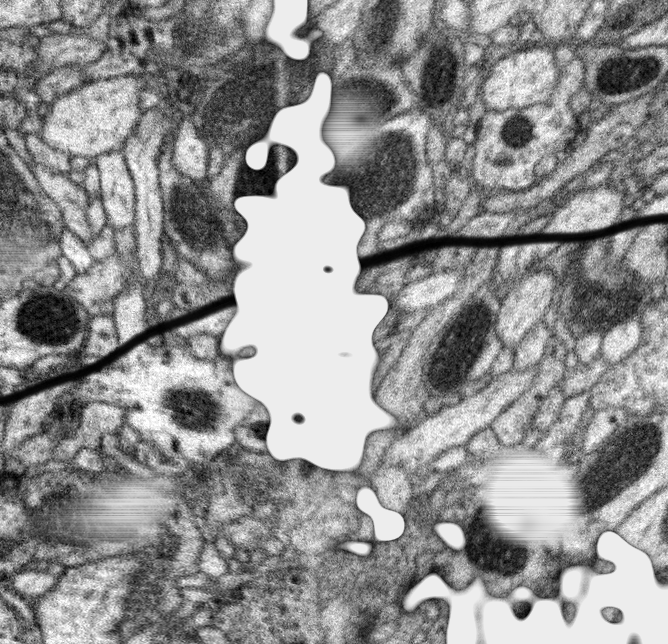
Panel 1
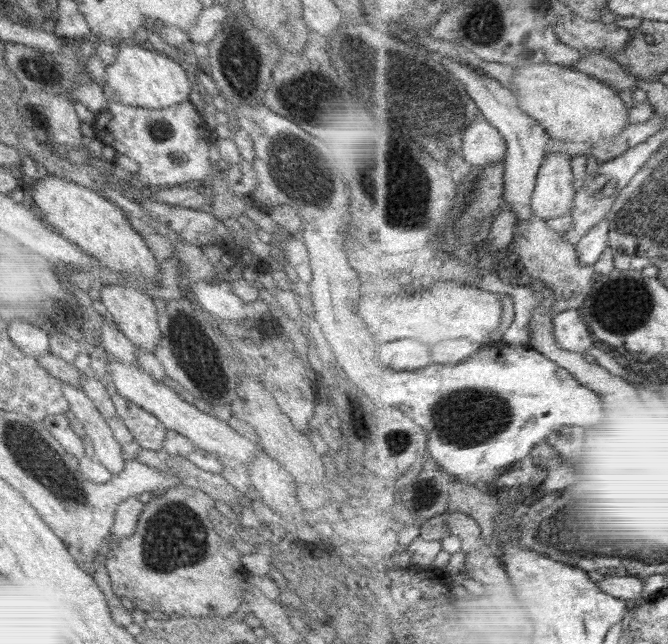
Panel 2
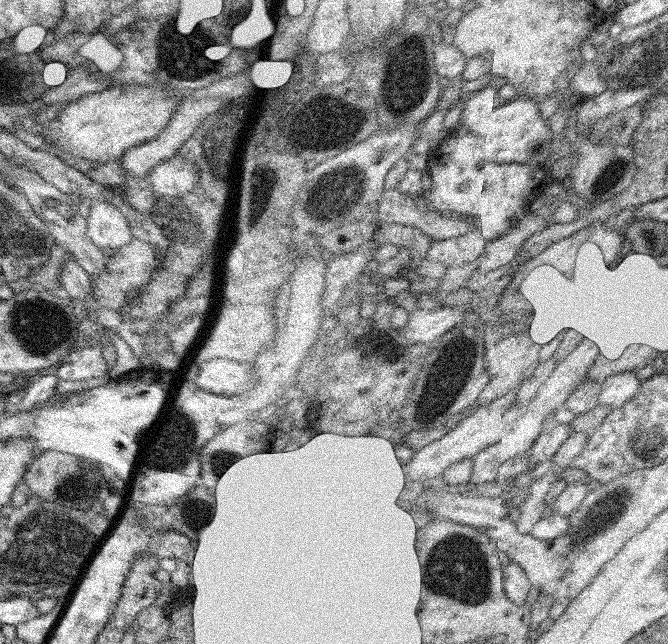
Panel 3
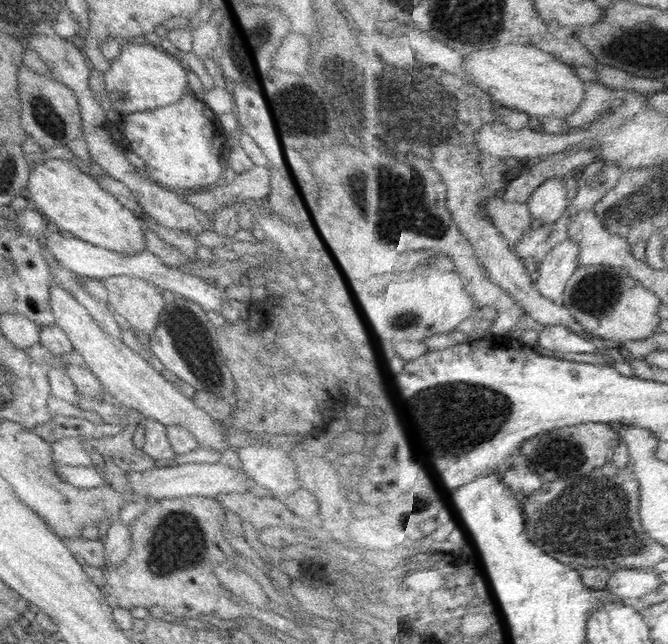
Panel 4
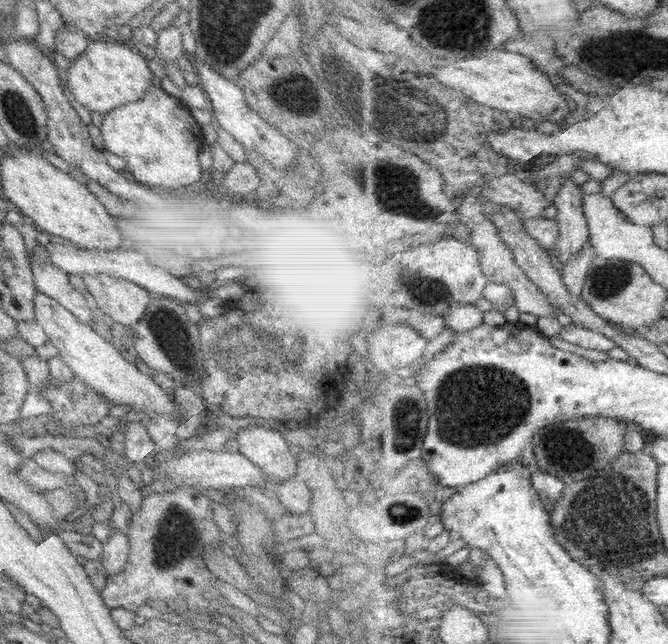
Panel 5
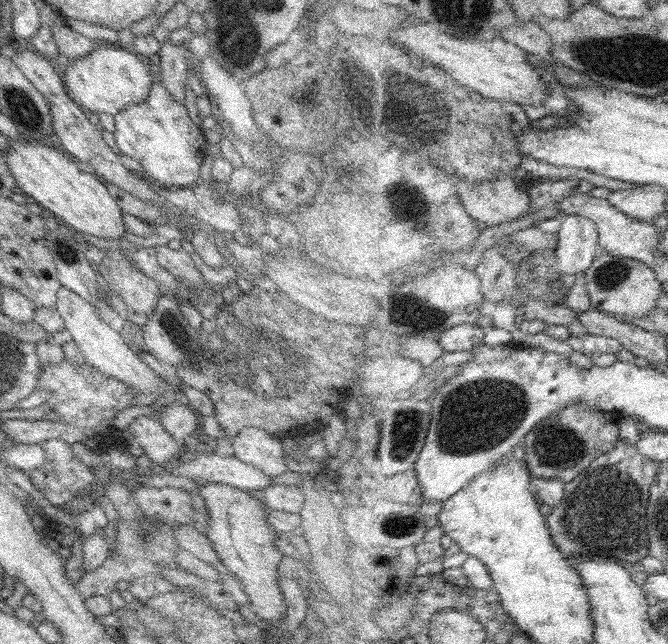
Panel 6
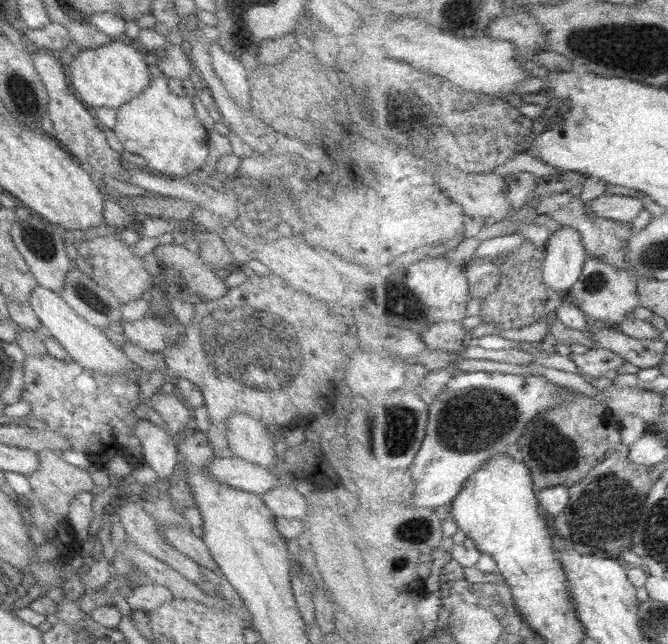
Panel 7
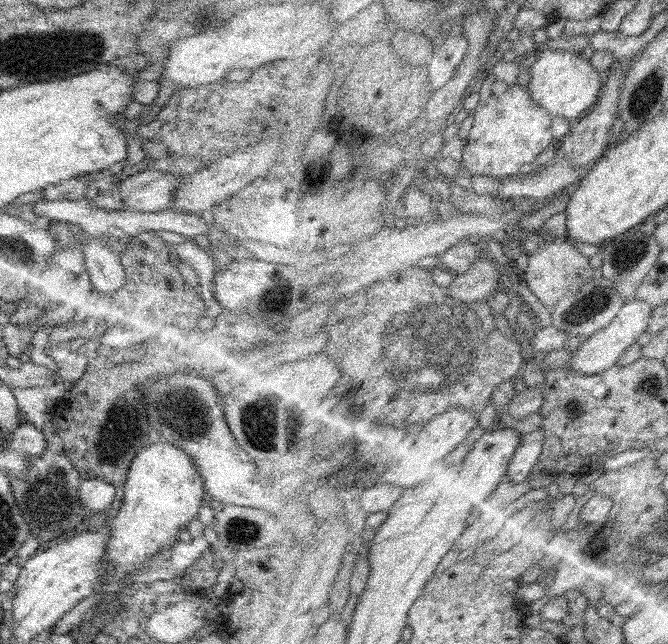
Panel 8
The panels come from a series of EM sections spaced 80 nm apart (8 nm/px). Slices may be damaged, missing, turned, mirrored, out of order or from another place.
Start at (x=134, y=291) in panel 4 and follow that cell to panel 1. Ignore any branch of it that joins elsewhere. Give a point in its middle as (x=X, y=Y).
(x=527, y=305)

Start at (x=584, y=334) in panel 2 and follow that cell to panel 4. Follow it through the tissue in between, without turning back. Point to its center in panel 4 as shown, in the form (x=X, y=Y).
(x=560, y=339)

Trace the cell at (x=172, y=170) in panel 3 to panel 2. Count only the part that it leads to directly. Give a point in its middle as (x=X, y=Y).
(x=482, y=145)

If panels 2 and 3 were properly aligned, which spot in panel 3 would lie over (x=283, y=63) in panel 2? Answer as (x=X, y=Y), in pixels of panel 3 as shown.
(x=358, y=90)

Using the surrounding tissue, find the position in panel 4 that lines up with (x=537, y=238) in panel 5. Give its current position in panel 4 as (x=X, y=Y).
(x=516, y=252)

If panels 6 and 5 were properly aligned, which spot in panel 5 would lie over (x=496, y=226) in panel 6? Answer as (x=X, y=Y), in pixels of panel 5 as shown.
(x=494, y=205)

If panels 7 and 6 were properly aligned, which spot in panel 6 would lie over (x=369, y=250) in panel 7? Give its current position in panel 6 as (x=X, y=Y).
(x=367, y=259)

